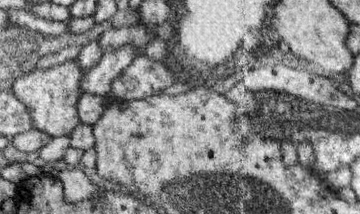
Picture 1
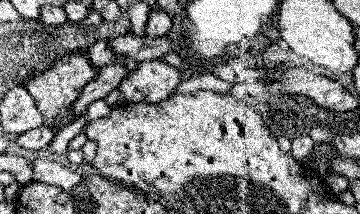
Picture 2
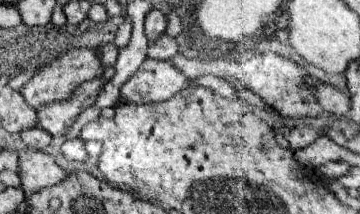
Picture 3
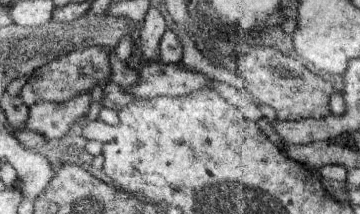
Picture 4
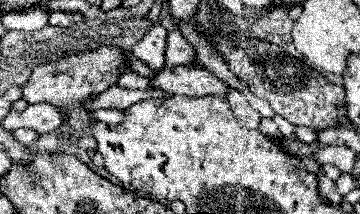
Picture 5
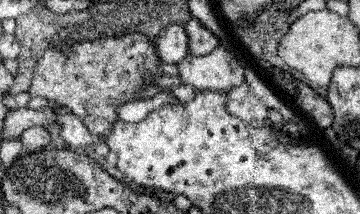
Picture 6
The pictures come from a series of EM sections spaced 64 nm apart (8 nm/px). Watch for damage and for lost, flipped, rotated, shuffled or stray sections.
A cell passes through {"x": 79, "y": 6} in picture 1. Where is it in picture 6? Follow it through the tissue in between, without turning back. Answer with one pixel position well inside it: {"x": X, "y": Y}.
{"x": 59, "y": 6}

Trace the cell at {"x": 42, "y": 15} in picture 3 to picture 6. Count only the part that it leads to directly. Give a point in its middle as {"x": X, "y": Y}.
{"x": 9, "y": 7}

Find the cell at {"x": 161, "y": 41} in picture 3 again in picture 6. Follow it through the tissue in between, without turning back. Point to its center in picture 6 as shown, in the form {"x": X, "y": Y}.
{"x": 201, "y": 42}

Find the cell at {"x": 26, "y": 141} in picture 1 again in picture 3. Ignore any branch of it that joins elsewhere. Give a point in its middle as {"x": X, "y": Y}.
{"x": 36, "y": 139}

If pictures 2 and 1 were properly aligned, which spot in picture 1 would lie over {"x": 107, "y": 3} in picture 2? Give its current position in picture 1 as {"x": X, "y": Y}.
{"x": 107, "y": 0}

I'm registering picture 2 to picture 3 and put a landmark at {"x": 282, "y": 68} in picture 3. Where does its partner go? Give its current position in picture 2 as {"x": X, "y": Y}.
{"x": 284, "y": 68}

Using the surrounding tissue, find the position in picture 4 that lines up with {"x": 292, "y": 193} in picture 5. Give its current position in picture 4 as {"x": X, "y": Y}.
{"x": 296, "y": 195}

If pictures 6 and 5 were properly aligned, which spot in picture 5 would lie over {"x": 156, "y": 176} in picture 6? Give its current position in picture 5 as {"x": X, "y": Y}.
{"x": 151, "y": 177}

